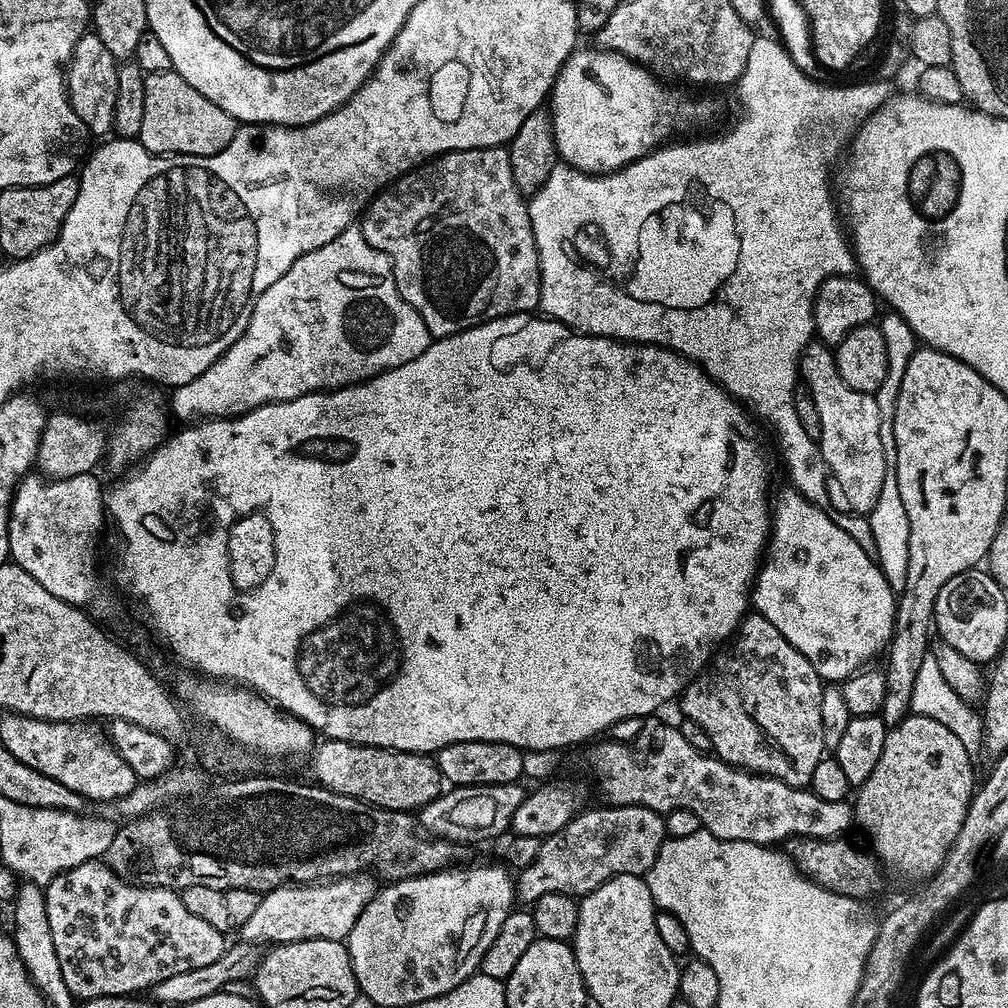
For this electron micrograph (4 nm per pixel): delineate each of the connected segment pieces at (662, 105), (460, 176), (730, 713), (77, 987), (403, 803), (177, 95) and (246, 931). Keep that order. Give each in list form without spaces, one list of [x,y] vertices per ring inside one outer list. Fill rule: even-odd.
[[[577,47],[566,58],[558,78],[550,93],[550,111],[552,129],[556,143],[556,155],[569,168],[580,172],[603,174],[617,172],[630,162],[642,158],[671,141],[675,132],[684,132],[692,128],[696,120],[704,120],[712,112],[708,100],[695,100],[686,93],[671,92],[656,76],[622,53],[609,51],[607,48]]]
[[[507,147],[458,150],[421,163],[419,168],[412,169],[405,176],[398,177],[387,188],[380,189],[380,193],[364,209],[358,227],[366,238],[366,242],[370,242],[370,246],[382,250],[382,254],[388,256],[402,298],[406,302],[410,302],[410,306],[414,306],[414,310],[418,310],[422,322],[426,322],[426,330],[434,338],[453,336],[462,330],[470,330],[474,326],[490,322],[494,318],[502,318],[519,312],[532,314],[539,309],[540,263],[538,262],[538,246],[534,242],[534,230],[530,226],[528,200],[520,193],[518,186],[514,186],[514,174],[510,174],[510,154]]]
[[[749,614],[740,621],[735,639],[721,647],[708,662],[707,668],[693,678],[679,697],[678,705],[689,720],[698,722],[712,743],[712,752],[727,764],[756,772],[760,776],[773,776],[795,788],[808,788],[812,782],[814,766],[825,759],[822,742],[822,694],[826,687],[818,670],[766,618]]]
[[[103,859],[82,862],[82,866],[74,866],[69,872],[63,872],[58,878],[51,880],[44,888],[44,901],[46,918],[50,918],[50,934],[54,937],[54,950],[58,950],[58,966],[62,966],[62,978],[66,981],[66,990],[70,990],[70,994],[77,1001],[103,996],[147,993],[158,982],[162,982],[162,978],[171,978],[174,974],[183,974],[186,970],[198,970],[198,966],[210,966],[210,962],[218,962],[226,947],[225,933],[214,930],[214,926],[202,922],[202,918],[194,918],[194,914],[190,914],[190,910],[182,906],[179,891],[171,888],[141,888],[138,884],[129,884],[127,880],[114,874],[114,870],[110,870]]]
[[[324,738],[313,747],[310,759],[311,779],[320,787],[358,798],[373,808],[415,813],[442,791],[440,768],[431,755],[423,752],[395,752],[389,748]]]
[[[149,72],[146,82],[146,106],[142,106],[142,130],[139,141],[147,152],[158,156],[213,156],[234,138],[238,122],[222,106],[214,106],[206,94],[198,94],[186,78],[177,72]]]
[[[357,874],[355,876],[341,876],[327,882],[314,884],[287,884],[284,888],[275,888],[261,895],[254,914],[242,926],[238,936],[241,941],[257,946],[275,946],[302,942],[310,938],[330,938],[331,940],[347,941],[350,930],[354,930],[354,922],[358,922],[358,914],[366,910],[366,906],[376,897],[378,880],[372,874]]]

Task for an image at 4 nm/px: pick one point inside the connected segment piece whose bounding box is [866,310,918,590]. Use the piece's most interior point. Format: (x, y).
(888, 522)

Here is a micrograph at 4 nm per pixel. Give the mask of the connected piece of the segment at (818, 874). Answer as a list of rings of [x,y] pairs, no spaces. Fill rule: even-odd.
[[[793,836],[787,841],[786,851],[789,858],[796,863],[798,871],[804,873],[808,879],[815,880],[831,892],[848,896],[857,902],[864,902],[867,896],[874,895],[880,888],[882,864],[871,851],[863,852],[846,841],[844,838],[819,840],[809,836]]]

